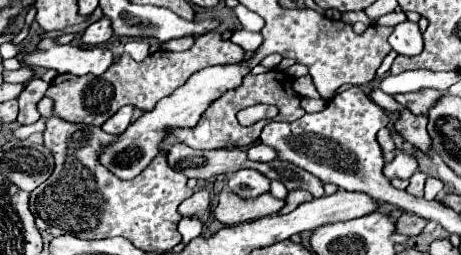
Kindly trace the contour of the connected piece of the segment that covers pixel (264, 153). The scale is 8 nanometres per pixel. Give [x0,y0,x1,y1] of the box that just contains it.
[247,143,277,161]

